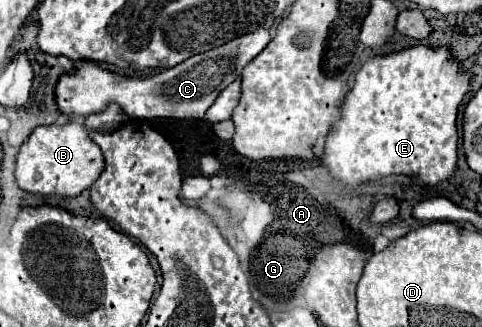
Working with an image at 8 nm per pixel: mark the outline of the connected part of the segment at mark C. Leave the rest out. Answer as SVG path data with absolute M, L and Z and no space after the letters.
M258 27L252 33L228 41L226 45L194 55L172 69L136 79L110 73L102 69L100 63L80 61L74 65L74 75L60 77L56 103L62 107L60 111L70 117L86 117L102 111L108 103L118 103L130 117L138 119L204 119L206 109L214 103L222 89L242 75L242 69L270 43L270 39L270 31L266 27Z

